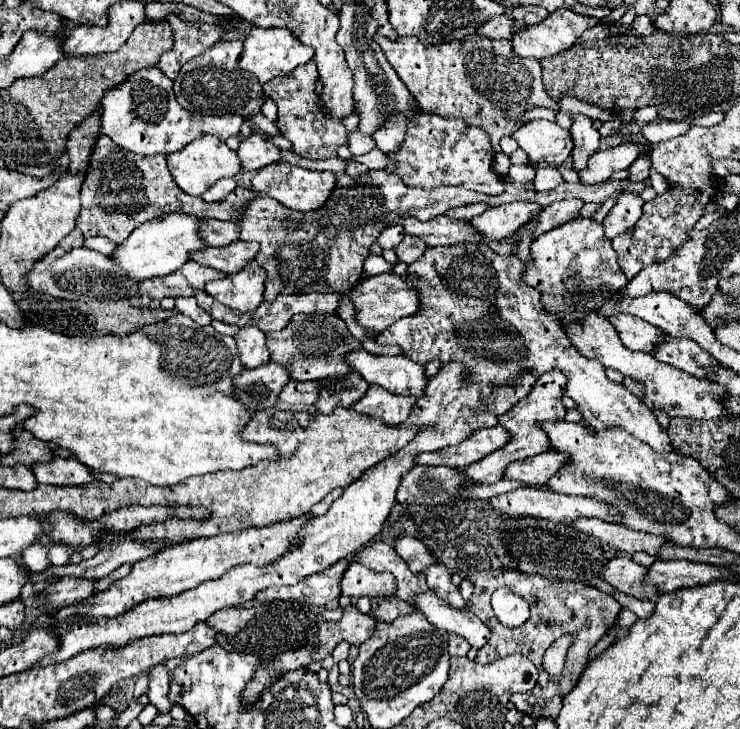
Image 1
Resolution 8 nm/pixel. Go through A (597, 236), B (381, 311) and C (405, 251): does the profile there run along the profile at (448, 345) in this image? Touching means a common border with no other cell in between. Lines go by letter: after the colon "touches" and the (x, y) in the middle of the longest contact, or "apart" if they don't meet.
A: touches (539, 298)
B: touches (407, 316)
C: touches (419, 258)

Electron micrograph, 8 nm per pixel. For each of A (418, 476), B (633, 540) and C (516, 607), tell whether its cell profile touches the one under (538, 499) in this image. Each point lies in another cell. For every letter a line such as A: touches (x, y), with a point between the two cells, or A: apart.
A: touches (507, 492)
B: touches (596, 518)
C: apart

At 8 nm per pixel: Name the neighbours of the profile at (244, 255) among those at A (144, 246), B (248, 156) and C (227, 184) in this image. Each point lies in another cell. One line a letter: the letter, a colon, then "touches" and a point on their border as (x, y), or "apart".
A: touches (198, 252)
B: apart
C: apart

